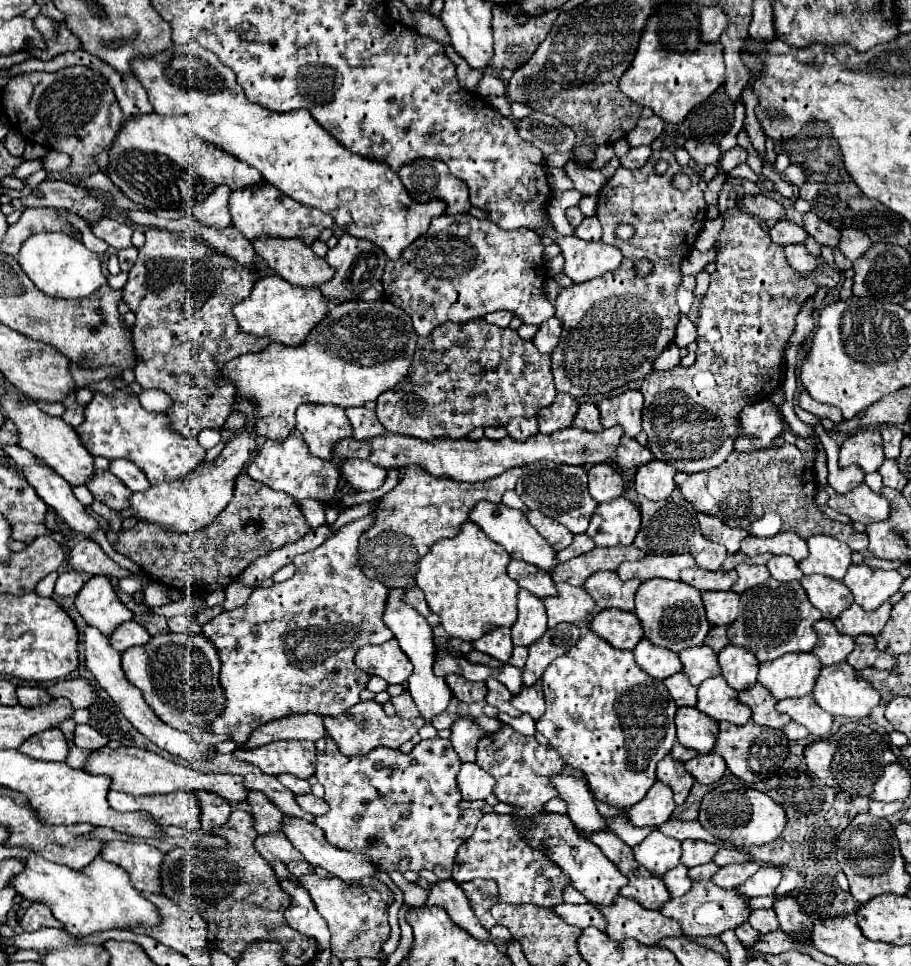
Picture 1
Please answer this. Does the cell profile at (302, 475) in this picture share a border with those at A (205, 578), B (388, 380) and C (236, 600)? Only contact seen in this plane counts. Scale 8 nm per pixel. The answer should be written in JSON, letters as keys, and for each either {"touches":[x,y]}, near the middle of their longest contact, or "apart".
{"A":{"touches":[270,487]},"B":{"touches":[279,440]},"C":"apart"}

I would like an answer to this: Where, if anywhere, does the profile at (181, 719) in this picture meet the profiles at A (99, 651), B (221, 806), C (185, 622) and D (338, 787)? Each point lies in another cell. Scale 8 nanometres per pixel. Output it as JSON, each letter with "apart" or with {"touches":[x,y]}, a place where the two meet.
{"A":{"touches":[153,710]},"B":"apart","C":{"touches":[186,633]},"D":"apart"}

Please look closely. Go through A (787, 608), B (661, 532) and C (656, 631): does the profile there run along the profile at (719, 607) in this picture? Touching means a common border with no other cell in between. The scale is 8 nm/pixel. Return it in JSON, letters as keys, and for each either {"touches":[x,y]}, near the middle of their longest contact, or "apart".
{"A":{"touches":[738,612]},"B":"apart","C":{"touches":[705,610]}}

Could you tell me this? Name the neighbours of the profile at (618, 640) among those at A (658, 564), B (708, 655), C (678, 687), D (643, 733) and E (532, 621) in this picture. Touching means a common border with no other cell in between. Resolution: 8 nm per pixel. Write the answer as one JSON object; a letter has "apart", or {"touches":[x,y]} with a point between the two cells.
{"A":"apart","B":"apart","C":"apart","D":{"touches":[607,641]},"E":"apart"}

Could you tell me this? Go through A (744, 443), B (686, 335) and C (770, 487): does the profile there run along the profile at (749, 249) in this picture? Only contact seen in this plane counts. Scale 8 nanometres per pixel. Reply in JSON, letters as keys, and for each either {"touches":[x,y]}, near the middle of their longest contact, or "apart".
{"A":{"touches":[738,420]},"B":{"touches":[696,332]},"C":{"touches":[708,469]}}

